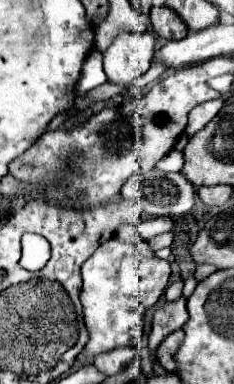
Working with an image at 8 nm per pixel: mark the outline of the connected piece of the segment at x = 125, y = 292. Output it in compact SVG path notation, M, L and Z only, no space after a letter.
M117 237L105 241L81 267L83 291L81 305L85 313L85 325L89 329L89 343L81 353L79 361L91 365L93 357L115 349L119 345L131 345L131 335L143 337L145 313L163 295L171 269L167 261L143 257L133 243L121 241Z

